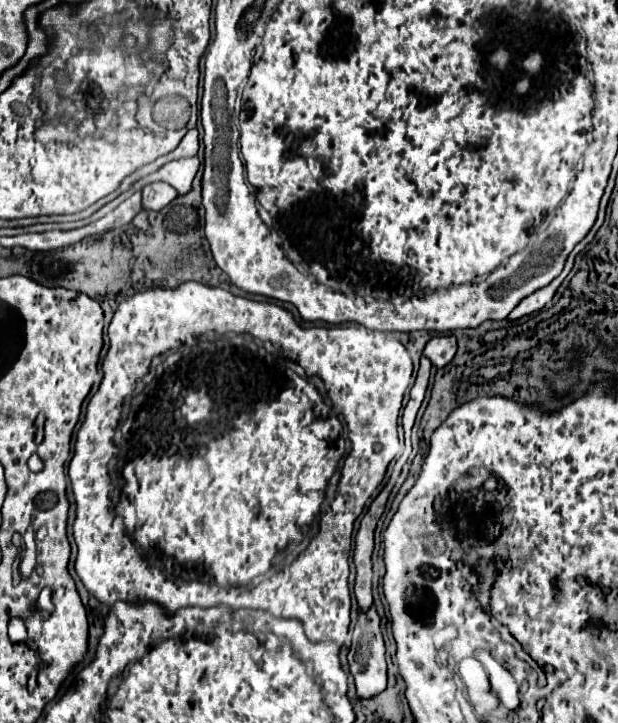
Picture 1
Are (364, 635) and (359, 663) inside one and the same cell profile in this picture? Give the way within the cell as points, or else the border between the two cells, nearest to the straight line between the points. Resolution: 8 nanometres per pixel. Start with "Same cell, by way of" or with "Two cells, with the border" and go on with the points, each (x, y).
Same cell, by way of (365, 649)

